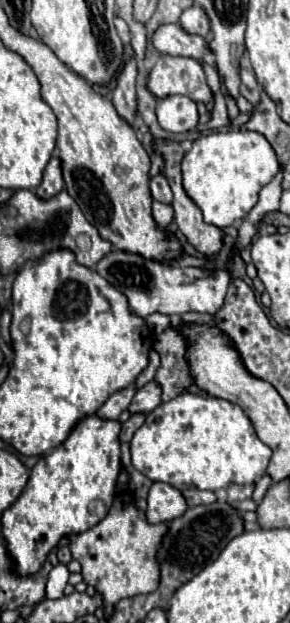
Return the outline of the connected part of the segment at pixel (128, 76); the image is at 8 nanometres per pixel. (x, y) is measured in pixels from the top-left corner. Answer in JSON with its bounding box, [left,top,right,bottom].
[113,60,137,126]

